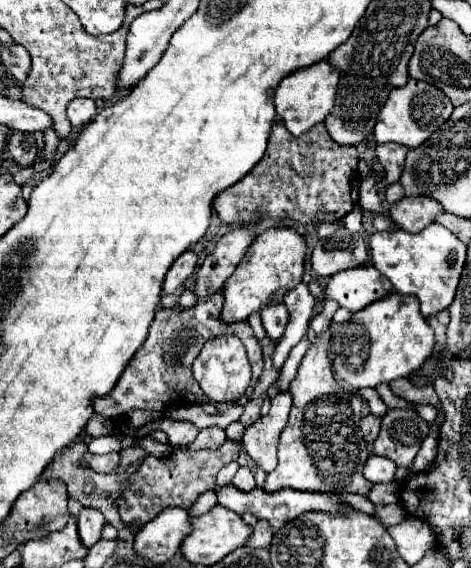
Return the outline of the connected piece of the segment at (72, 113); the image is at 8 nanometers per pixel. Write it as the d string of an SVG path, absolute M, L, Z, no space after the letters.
M75 98L67 106L67 116L73 126L83 126L95 116L95 102L91 98Z

